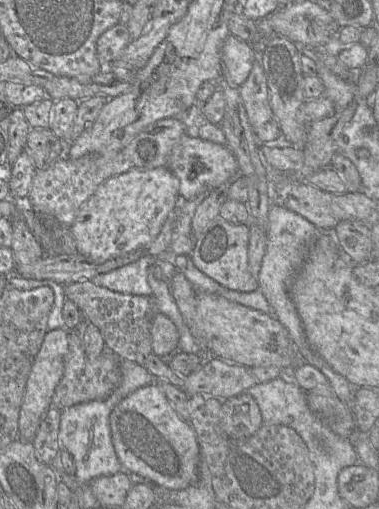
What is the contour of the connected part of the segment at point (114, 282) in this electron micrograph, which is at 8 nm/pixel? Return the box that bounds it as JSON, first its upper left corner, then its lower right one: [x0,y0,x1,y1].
[91,256,165,297]

